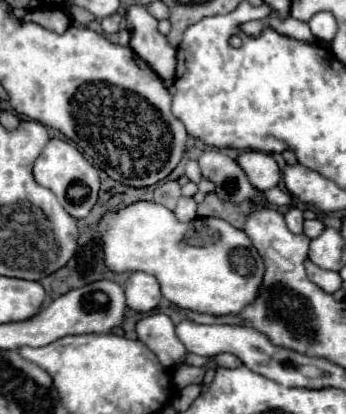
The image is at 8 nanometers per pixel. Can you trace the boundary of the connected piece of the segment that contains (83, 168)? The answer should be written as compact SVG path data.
M52 138L34 162L34 178L40 186L52 190L58 202L64 206L64 210L74 218L88 216L88 212L98 200L98 190L100 190L98 172L70 142Z

